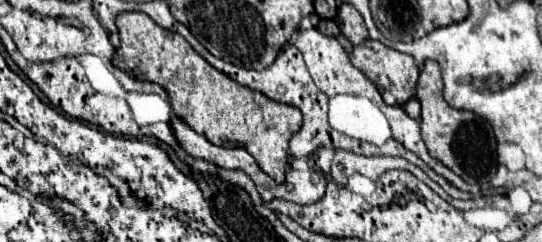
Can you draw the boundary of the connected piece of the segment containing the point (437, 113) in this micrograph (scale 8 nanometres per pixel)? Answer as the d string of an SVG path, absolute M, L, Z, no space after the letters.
M425 61L417 83L417 99L421 103L421 135L433 159L441 161L463 181L485 185L497 173L497 143L489 121L471 111L453 109L443 99L443 79L435 61Z

